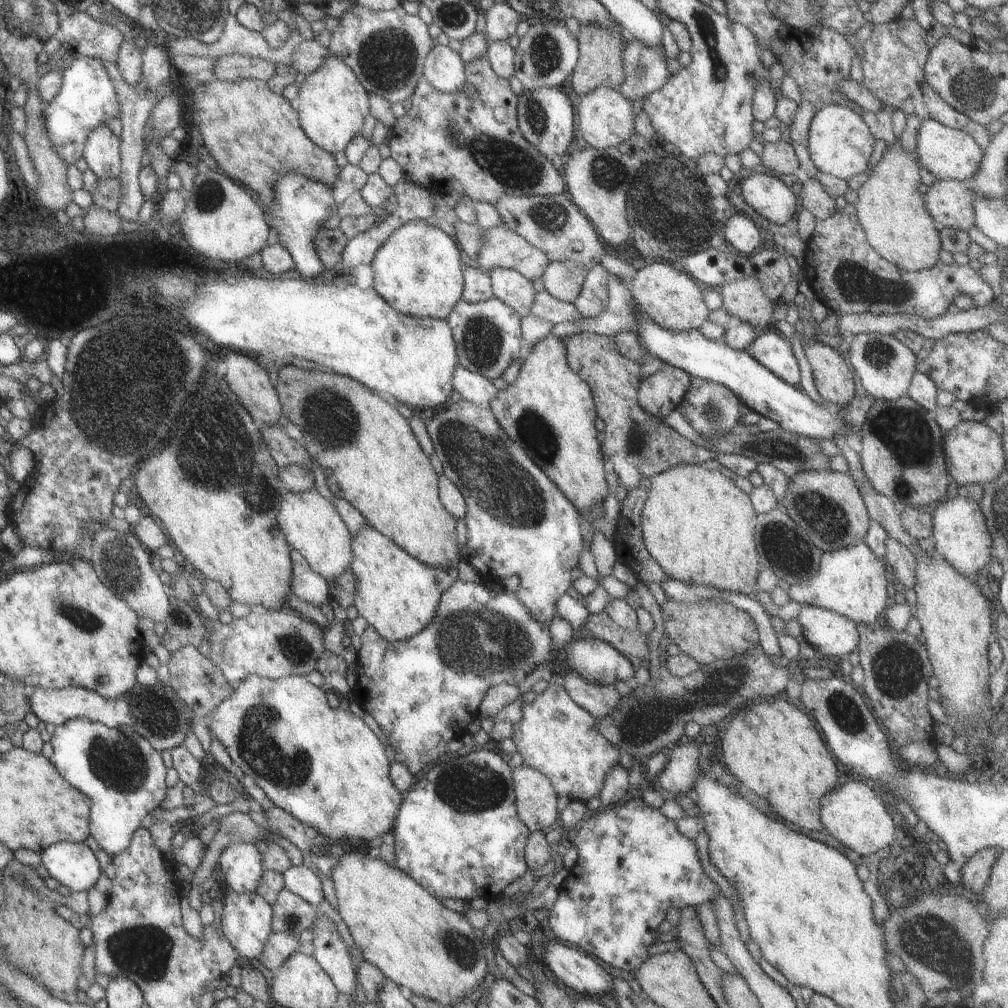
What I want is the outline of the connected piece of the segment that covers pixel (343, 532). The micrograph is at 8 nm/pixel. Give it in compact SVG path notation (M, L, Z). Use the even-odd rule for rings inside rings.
M316 489L304 492L283 492L281 507L277 514L280 527L288 546L308 562L312 572L324 576L328 583L336 580L342 572L350 569L352 562L352 535L334 504Z

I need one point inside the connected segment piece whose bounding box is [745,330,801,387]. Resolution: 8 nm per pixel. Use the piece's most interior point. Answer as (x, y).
(774, 352)

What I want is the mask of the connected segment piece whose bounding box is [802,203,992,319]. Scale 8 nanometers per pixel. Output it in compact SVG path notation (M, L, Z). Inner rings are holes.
M850 203L837 208L836 212L827 219L815 220L814 233L806 242L803 255L805 289L813 297L817 297L828 309L841 315L874 312L874 314L910 314L910 316L932 319L951 308L958 294L971 296L974 308L989 304L992 288L984 280L985 278L980 276L980 272L956 263L946 264L942 260L939 260L936 266L922 270L910 270L910 272L901 270L880 256L864 236L864 230L856 216L855 205Z

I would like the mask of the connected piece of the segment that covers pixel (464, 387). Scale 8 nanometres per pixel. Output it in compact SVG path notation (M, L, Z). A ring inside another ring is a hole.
M459 365L454 370L452 386L458 392L458 396L462 396L462 399L478 405L490 404L499 392L489 378L470 372Z

